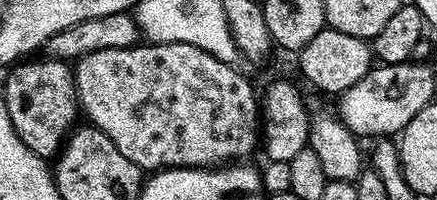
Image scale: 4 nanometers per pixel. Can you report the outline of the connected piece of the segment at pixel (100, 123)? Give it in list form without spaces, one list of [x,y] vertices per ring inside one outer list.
[[[138,43],[130,49],[108,49],[107,51],[95,51],[86,57],[79,57],[73,69],[73,81],[77,84],[77,100],[82,114],[85,113],[93,128],[103,131],[119,152],[131,163],[135,163],[142,171],[156,171],[158,169],[211,169],[220,167],[226,163],[237,163],[245,157],[253,148],[259,145],[259,93],[253,90],[253,85],[240,73],[237,65],[228,65],[215,55],[207,55],[199,47],[191,47],[187,43]]]

